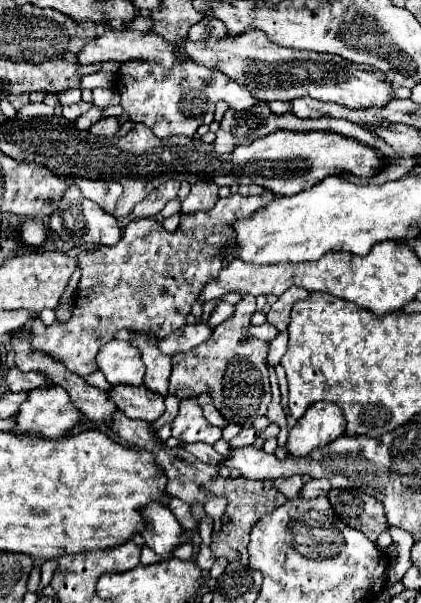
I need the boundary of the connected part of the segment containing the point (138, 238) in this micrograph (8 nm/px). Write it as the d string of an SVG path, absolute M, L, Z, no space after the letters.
M264 191L258 197L230 195L226 199L220 199L210 211L184 215L182 225L174 233L168 233L156 219L132 219L124 227L122 239L118 241L118 245L98 247L94 251L82 251L78 255L82 277L78 283L78 299L72 311L72 319L64 325L54 323L50 327L46 327L40 319L32 319L26 325L32 331L32 347L36 351L56 357L70 371L84 377L98 369L96 355L100 347L110 339L114 339L114 333L120 329L154 331L160 339L164 339L164 335L170 335L178 327L186 325L186 315L190 313L192 303L198 299L198 291L208 281L216 279L216 275L220 273L224 259L228 259L222 255L222 251L226 247L234 247L234 221L254 215L258 209L266 207L272 199L276 199L276 193L272 191Z

